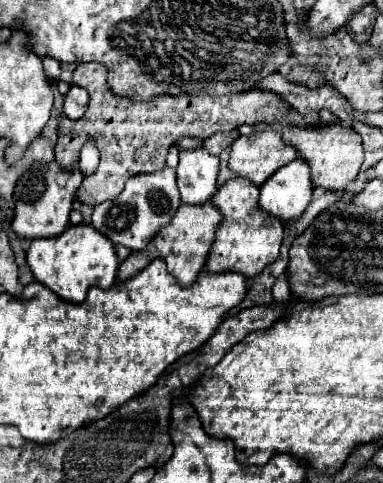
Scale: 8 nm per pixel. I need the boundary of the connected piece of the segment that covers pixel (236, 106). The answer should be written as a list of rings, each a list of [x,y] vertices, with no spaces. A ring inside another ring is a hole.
[[[96,62],[90,64],[78,64],[74,70],[74,84],[82,86],[90,94],[90,106],[80,120],[70,120],[66,116],[60,118],[58,126],[58,142],[56,142],[56,162],[60,162],[62,168],[70,168],[78,162],[80,148],[86,140],[94,140],[96,148],[100,152],[100,164],[96,172],[80,184],[76,198],[84,204],[96,206],[106,200],[116,198],[122,190],[128,178],[150,172],[150,170],[162,170],[166,168],[166,152],[172,144],[176,144],[182,136],[194,136],[194,138],[208,138],[216,132],[230,132],[242,124],[258,124],[258,122],[274,122],[288,116],[290,106],[272,92],[252,90],[244,94],[224,94],[224,96],[212,96],[212,94],[178,94],[168,96],[160,94],[152,100],[138,102],[132,98],[120,98],[114,96],[108,82],[104,80],[104,72],[108,68],[100,66]]]

